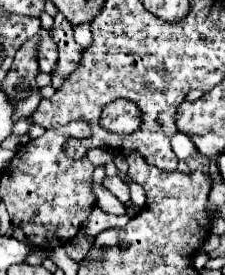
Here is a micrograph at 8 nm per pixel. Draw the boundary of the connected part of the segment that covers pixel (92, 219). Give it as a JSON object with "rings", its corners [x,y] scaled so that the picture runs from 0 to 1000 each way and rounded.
{"rings":[[[418,756],[418,771],[404,771],[400,785],[391,785],[391,800],[373,807],[364,844],[373,844],[373,851],[400,851],[400,858],[427,858],[427,851],[444,851],[444,844],[471,836],[471,829],[498,829],[498,822],[551,822],[573,800],[578,793],[564,778],[516,785],[471,778],[471,771]]]}

